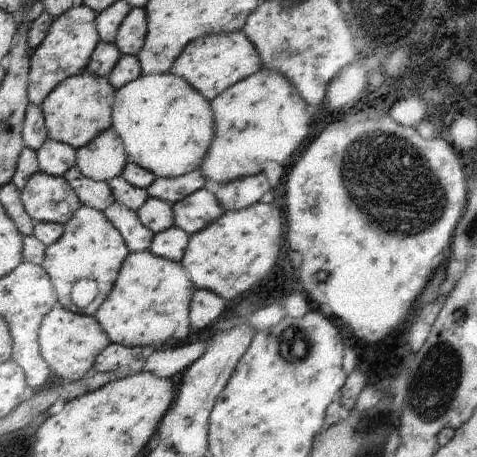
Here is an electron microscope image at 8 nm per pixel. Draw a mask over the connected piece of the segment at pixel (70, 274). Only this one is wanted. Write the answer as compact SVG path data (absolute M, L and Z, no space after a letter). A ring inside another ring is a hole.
M84 205L65 225L64 236L47 248L46 259L41 266L51 277L52 285L55 286L55 293L63 307L74 313L95 317L108 296L111 295L116 282L119 280L120 270L131 254L127 242L124 241L123 234L104 216L104 212ZM84 278L98 282L99 294L90 306L78 308L73 302L72 288L76 282Z

